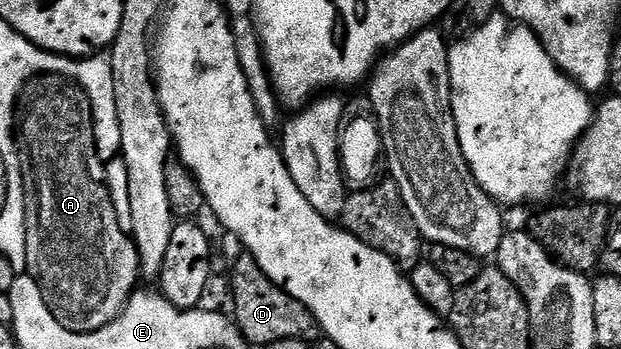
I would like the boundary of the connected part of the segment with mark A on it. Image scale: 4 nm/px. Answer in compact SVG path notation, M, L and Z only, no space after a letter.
M39 74L27 84L22 85L22 94L16 105L16 112L21 117L16 124L16 143L22 171L22 185L26 191L26 272L40 286L42 297L46 299L47 306L60 322L60 326L73 332L95 332L108 326L121 314L122 307L130 301L130 297L136 291L134 283L140 280L140 269L138 251L127 229L118 219L113 198L110 196L110 188L106 184L104 162L98 157L98 149L94 143L94 115L90 109L90 100L86 97L86 91L79 88L77 84L57 74Z

